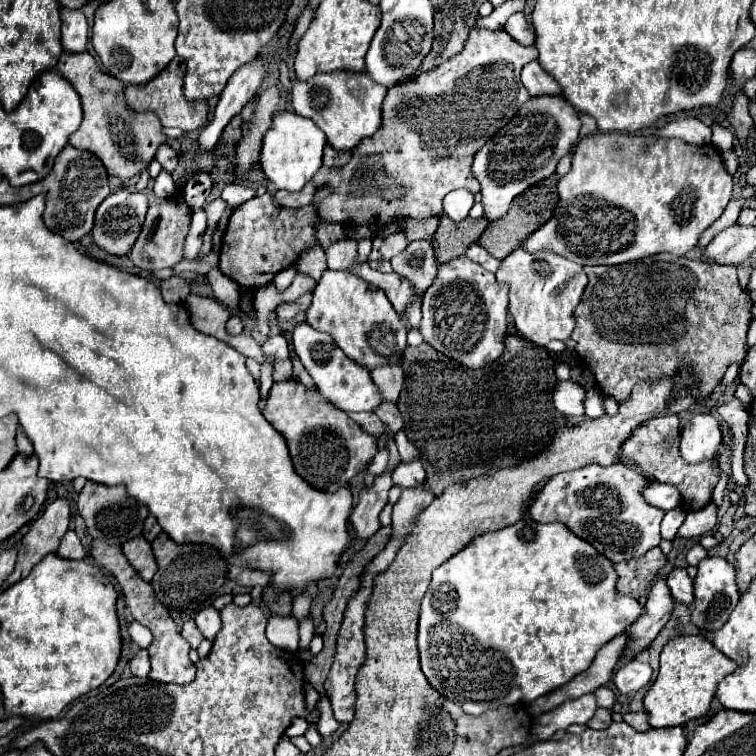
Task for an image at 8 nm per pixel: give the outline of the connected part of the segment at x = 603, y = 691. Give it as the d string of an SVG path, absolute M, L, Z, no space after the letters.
M600 687L600 689L596 689L594 695L596 695L600 707L612 711L612 707L614 707L614 693L612 693L608 687Z

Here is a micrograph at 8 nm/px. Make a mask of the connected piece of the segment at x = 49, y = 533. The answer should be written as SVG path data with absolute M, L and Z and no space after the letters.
M66 499L52 501L40 519L36 519L30 527L30 531L22 539L22 547L18 553L18 563L6 579L6 589L14 583L26 579L30 575L30 569L40 563L46 555L56 553L60 539L68 531L70 525L70 507Z

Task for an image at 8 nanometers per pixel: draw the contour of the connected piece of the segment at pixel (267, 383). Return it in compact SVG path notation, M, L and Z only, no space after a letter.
M266 363L266 365L262 365L262 379L260 379L260 399L262 401L266 401L272 383L274 383L272 381L272 365Z

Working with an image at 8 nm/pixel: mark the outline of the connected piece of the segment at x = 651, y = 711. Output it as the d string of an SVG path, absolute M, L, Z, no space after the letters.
M684 635L666 643L660 653L660 671L644 697L644 709L652 727L686 725L690 719L704 717L710 711L718 683L734 671L736 663L722 655L702 635Z

